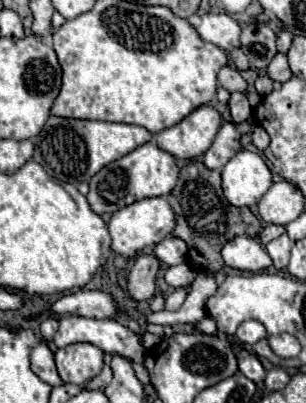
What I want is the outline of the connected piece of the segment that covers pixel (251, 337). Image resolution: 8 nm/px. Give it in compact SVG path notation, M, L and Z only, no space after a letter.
M244 321L236 331L236 339L240 343L248 343L248 345L254 345L262 337L266 337L266 329L260 321Z

